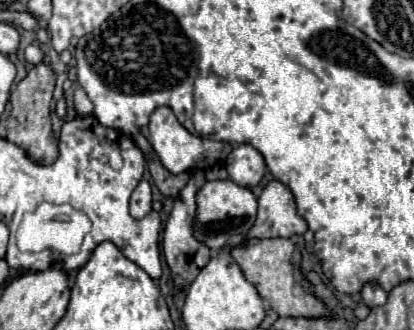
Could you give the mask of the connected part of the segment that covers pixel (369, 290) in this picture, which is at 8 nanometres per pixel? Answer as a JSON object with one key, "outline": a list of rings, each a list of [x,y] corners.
{"outline":[[[367,282],[361,288],[361,302],[367,304],[369,308],[383,306],[387,302],[387,292],[377,282]]]}

